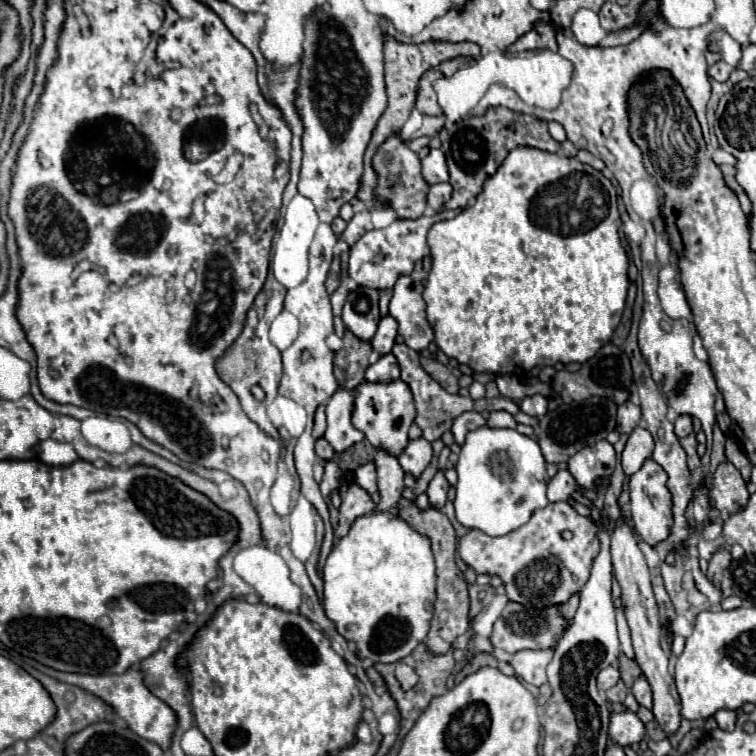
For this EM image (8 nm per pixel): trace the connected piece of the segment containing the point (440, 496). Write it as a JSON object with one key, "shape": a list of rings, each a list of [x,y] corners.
{"shape":[[[437,471],[429,483],[429,489],[427,489],[431,507],[441,507],[447,501],[447,489],[449,489],[449,481],[445,479],[445,473]]]}

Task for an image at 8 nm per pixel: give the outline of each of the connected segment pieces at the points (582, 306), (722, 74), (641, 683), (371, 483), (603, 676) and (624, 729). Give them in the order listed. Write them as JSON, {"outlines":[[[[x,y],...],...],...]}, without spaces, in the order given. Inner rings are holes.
{"outlines":[[[[515,147],[515,149],[511,149],[509,155],[507,155],[507,159],[499,165],[499,171],[495,171],[495,175],[491,175],[487,179],[487,183],[483,183],[483,191],[477,195],[475,203],[471,207],[465,207],[457,217],[435,223],[431,227],[431,231],[429,231],[429,239],[427,241],[429,241],[429,249],[431,249],[431,257],[433,257],[433,267],[431,267],[429,277],[427,277],[427,287],[425,287],[423,299],[427,303],[427,319],[429,319],[429,323],[435,329],[435,343],[443,349],[443,353],[447,357],[453,357],[453,359],[457,359],[463,365],[469,365],[477,373],[495,373],[495,375],[525,377],[525,375],[529,375],[529,371],[533,367],[545,367],[545,365],[555,365],[555,363],[585,363],[587,359],[591,359],[591,355],[595,355],[595,351],[599,351],[599,347],[603,347],[603,343],[609,343],[611,341],[611,335],[613,335],[615,327],[619,325],[621,315],[623,315],[623,309],[625,309],[625,299],[627,299],[627,289],[629,289],[629,277],[627,277],[629,257],[627,257],[627,251],[621,245],[619,225],[621,225],[621,219],[619,219],[619,211],[617,211],[617,193],[615,193],[615,187],[611,185],[611,181],[601,171],[593,169],[591,165],[579,163],[575,157],[567,157],[567,155],[559,155],[559,153],[549,153],[549,151],[539,151],[535,147]]],[[[717,61],[713,67],[709,67],[709,75],[717,81],[727,81],[729,79],[729,73],[733,71],[731,65],[727,65],[725,61]]],[[[641,675],[637,681],[635,681],[635,685],[633,685],[633,697],[637,699],[637,703],[641,705],[641,707],[647,707],[647,709],[651,709],[651,687],[647,685],[647,679]]],[[[373,461],[359,467],[359,487],[363,487],[367,493],[377,491],[377,473],[375,473],[375,463]]],[[[613,665],[603,669],[603,671],[599,671],[599,675],[597,675],[597,687],[599,687],[601,693],[607,691],[609,687],[613,687],[617,681],[619,681],[619,669],[613,667]]],[[[633,711],[613,713],[609,725],[609,739],[621,747],[635,745],[645,737],[645,725]]]]}

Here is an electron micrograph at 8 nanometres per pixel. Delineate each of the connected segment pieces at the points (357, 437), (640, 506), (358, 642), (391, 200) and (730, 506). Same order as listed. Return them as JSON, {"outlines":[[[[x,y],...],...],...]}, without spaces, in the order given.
{"outlines":[[[[345,389],[335,391],[335,395],[329,399],[325,407],[325,415],[327,415],[325,439],[339,453],[363,441],[365,437],[359,429],[351,425],[351,411],[353,411],[353,397]]],[[[647,459],[643,467],[629,477],[629,507],[631,507],[635,533],[645,543],[655,547],[657,543],[669,537],[671,527],[673,527],[673,511],[671,511],[673,505],[671,505],[671,493],[667,489],[667,473],[653,459]]],[[[373,511],[355,519],[349,533],[331,549],[323,567],[323,581],[325,613],[335,621],[337,631],[355,645],[359,659],[367,663],[397,663],[427,637],[435,601],[435,561],[431,541],[425,535],[419,535],[401,517]]],[[[395,133],[383,141],[383,147],[373,157],[373,169],[377,173],[375,185],[375,199],[385,207],[393,207],[399,219],[417,219],[425,211],[429,183],[421,175],[421,161],[419,153],[411,151],[409,145]]],[[[725,461],[715,469],[711,499],[719,511],[741,511],[749,499],[747,483],[733,463]]]]}

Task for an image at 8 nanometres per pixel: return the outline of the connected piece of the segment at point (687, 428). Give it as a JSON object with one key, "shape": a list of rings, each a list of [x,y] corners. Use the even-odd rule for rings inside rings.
{"shape":[[[679,415],[675,421],[675,435],[677,437],[687,437],[693,431],[693,423],[689,415]]]}

